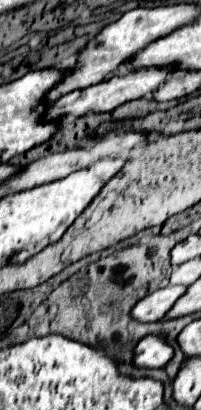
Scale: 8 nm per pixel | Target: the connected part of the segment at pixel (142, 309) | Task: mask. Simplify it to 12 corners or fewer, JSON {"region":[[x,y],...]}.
{"region":[[167,286],[141,298],[131,318],[157,322],[185,292],[185,286]]}

